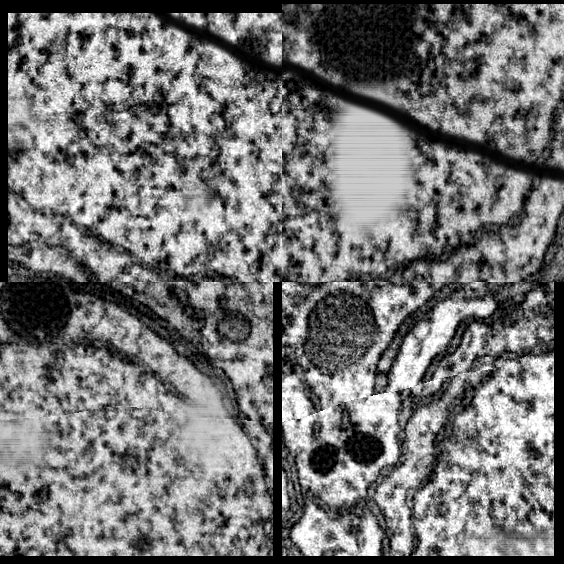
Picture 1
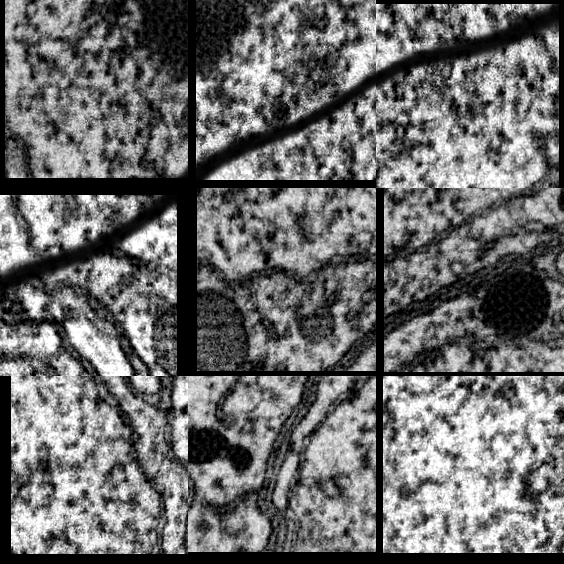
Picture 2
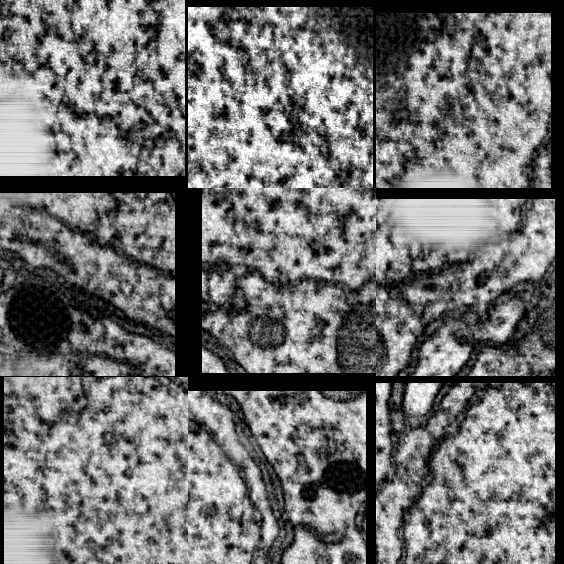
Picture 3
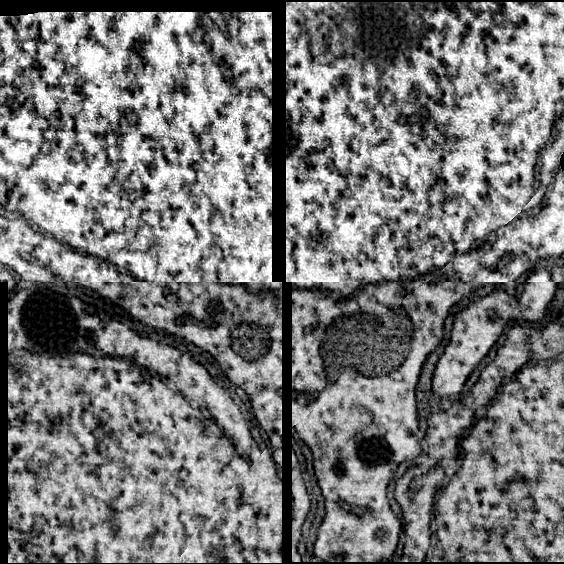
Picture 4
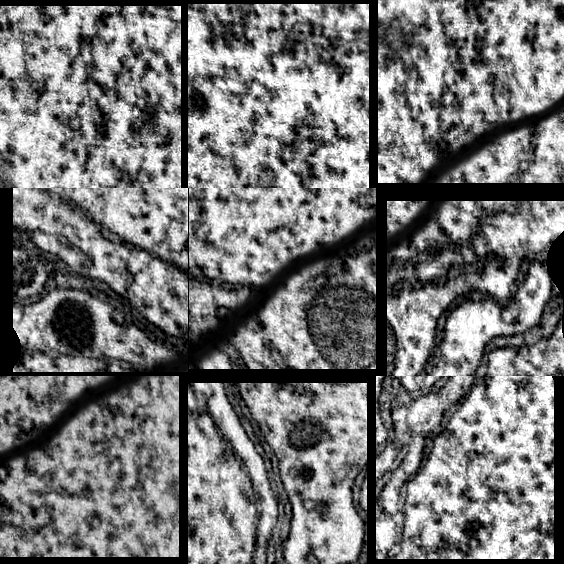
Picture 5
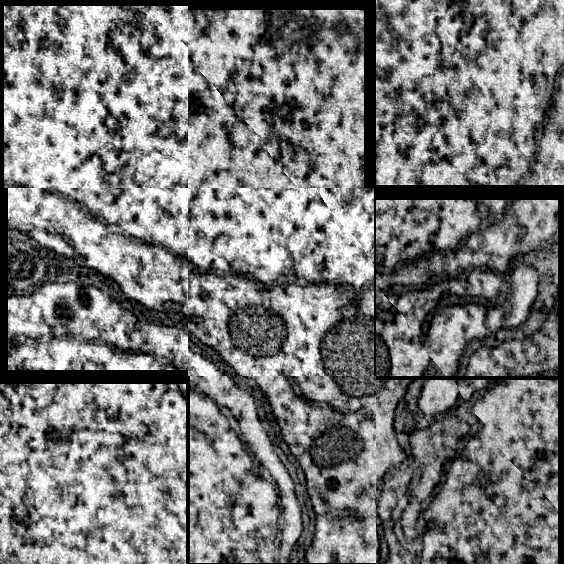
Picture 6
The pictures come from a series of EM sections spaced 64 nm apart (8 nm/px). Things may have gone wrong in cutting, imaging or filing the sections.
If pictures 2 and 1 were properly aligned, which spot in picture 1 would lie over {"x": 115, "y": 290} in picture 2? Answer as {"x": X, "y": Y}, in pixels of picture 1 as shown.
{"x": 411, "y": 285}

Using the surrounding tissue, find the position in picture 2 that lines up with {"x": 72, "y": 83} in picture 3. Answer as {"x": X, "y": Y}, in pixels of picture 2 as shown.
{"x": 472, "y": 79}

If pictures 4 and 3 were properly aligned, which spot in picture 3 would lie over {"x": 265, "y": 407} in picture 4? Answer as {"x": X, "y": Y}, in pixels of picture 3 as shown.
{"x": 256, "y": 413}

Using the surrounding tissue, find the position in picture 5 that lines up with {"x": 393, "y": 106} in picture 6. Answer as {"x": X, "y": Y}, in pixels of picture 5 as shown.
{"x": 414, "y": 132}

